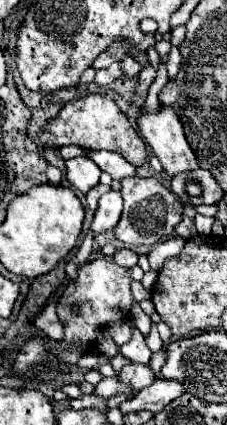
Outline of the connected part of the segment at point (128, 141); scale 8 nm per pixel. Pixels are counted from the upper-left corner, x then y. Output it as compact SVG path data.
M87 95L83 99L77 101L69 101L59 117L55 117L53 121L49 121L41 131L39 131L39 139L43 145L47 147L63 147L63 145L79 145L87 151L91 149L105 149L105 151L115 151L119 155L123 155L131 165L141 167L149 153L147 147L143 143L143 139L139 137L139 133L131 127L129 119L117 109L115 101L105 97L105 95Z

